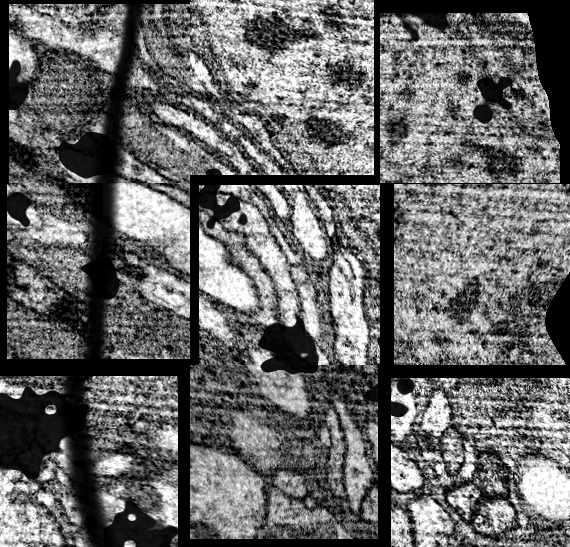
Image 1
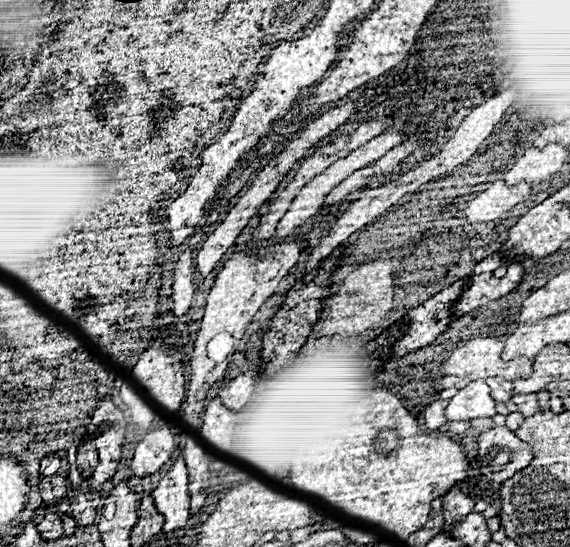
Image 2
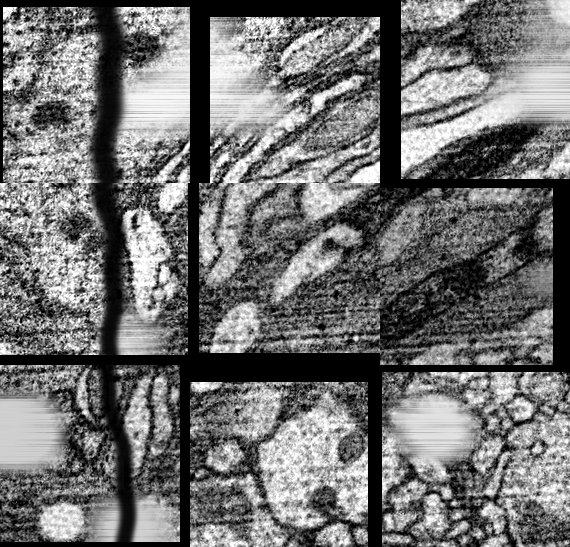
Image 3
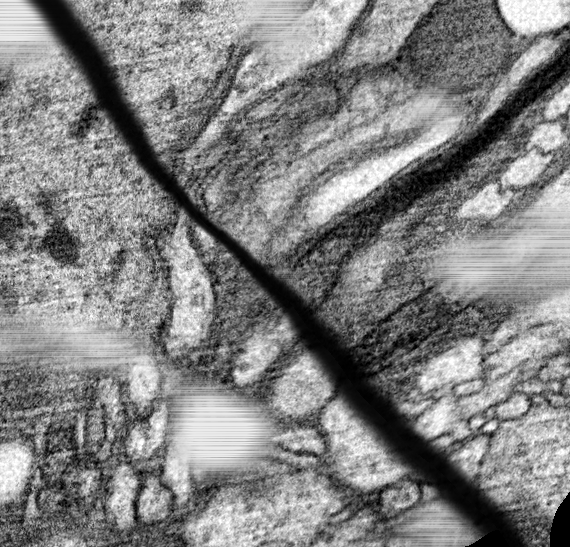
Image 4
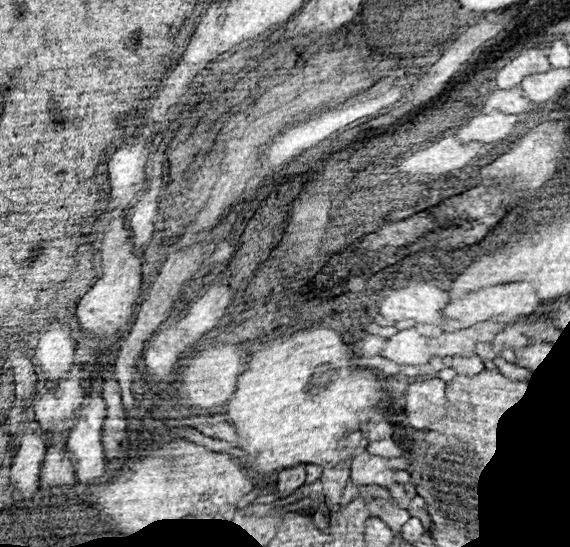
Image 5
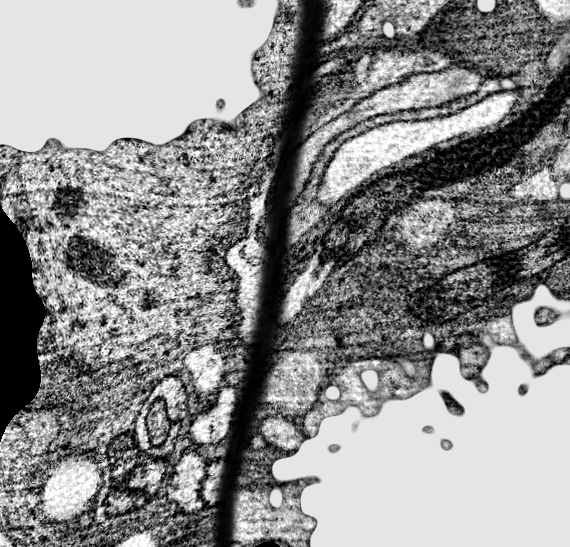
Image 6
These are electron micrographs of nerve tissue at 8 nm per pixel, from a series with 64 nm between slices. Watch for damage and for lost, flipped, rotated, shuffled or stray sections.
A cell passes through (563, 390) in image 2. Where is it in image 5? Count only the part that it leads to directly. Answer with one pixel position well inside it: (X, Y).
(510, 339)

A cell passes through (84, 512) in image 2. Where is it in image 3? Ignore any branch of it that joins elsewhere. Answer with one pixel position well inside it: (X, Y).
(88, 440)

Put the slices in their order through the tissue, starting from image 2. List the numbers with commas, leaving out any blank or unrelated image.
2, 5, 4, 6, 3, 1

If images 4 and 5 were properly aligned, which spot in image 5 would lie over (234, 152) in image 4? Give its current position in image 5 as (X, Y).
(195, 104)

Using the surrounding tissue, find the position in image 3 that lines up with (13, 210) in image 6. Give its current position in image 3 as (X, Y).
(11, 187)

